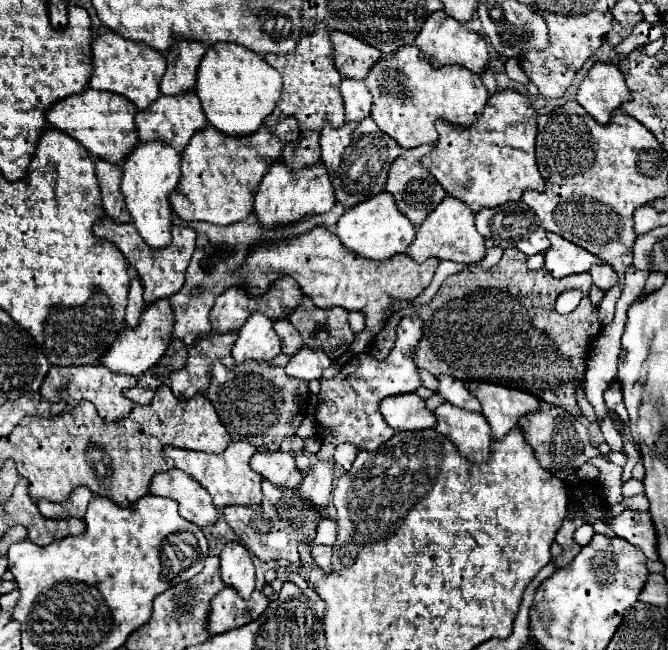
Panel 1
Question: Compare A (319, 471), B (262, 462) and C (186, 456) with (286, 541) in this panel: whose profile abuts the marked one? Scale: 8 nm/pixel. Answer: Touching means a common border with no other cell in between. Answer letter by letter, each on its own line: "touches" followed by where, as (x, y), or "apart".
A: touches (308, 502)
B: touches (279, 486)
C: touches (252, 505)

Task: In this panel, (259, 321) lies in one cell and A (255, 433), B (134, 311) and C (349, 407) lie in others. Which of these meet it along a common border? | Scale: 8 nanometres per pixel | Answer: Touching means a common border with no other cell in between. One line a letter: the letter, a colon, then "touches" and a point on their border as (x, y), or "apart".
A: touches (253, 360)
B: apart
C: apart

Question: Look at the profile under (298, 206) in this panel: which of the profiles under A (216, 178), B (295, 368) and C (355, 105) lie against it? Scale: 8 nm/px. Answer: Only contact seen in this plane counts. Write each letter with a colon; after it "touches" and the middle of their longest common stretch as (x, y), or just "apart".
A: touches (261, 180)
B: apart
C: apart

